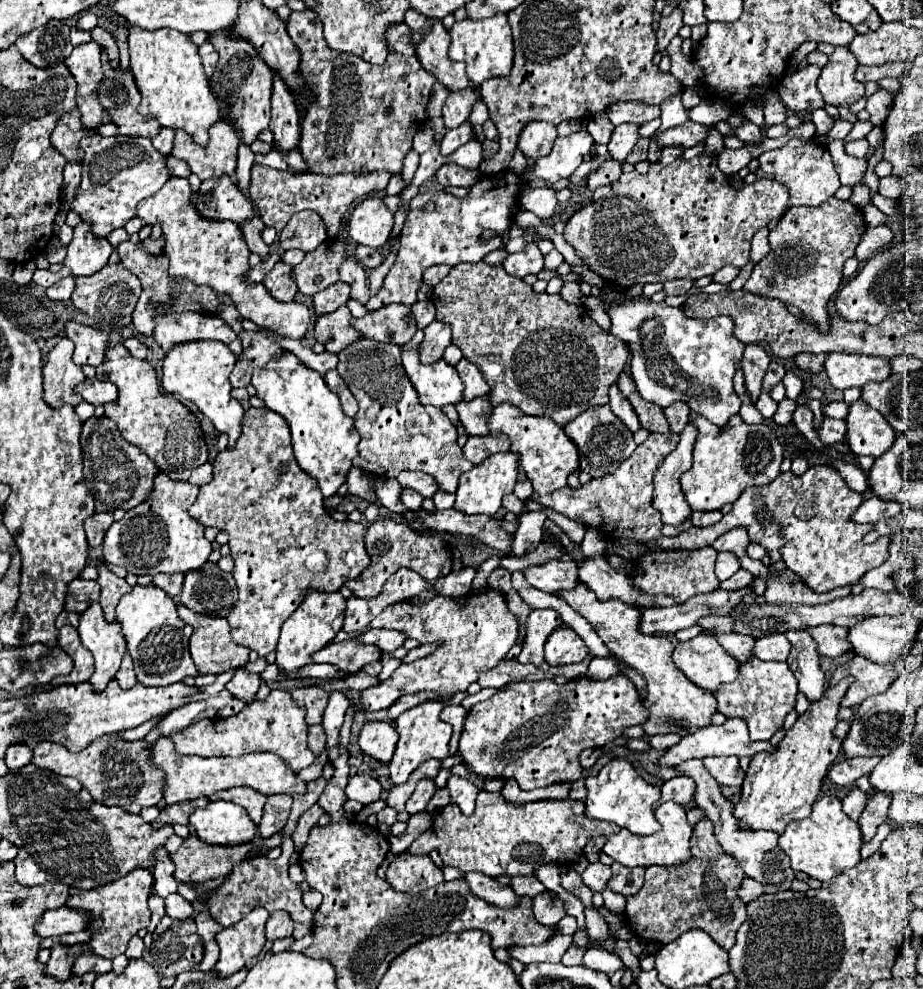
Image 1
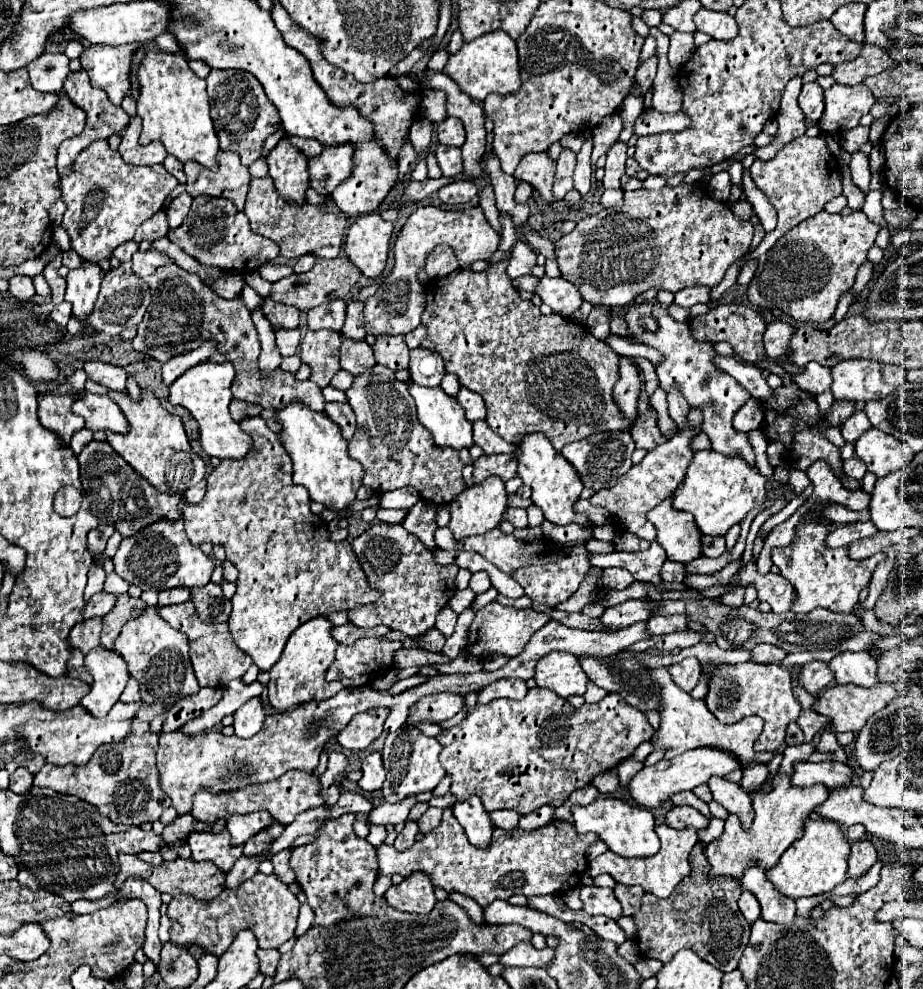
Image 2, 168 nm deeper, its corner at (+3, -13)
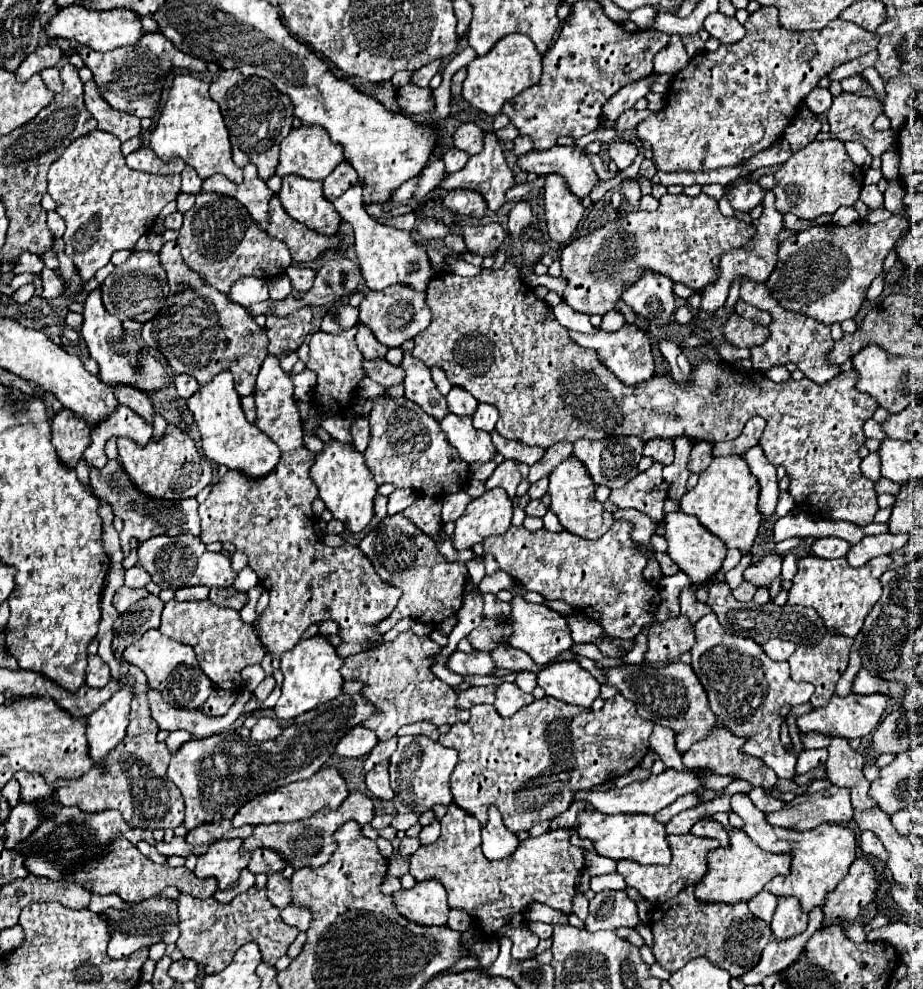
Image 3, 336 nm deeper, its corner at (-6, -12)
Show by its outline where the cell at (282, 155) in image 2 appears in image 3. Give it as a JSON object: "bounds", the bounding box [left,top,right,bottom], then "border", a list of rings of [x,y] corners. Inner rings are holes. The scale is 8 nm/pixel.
{"bounds":[279,176,341,236],"border":[[[285,176],[279,200],[283,210],[291,218],[303,222],[307,228],[325,236],[333,236],[341,224],[341,216],[337,214],[333,204],[323,196],[321,182]]]}

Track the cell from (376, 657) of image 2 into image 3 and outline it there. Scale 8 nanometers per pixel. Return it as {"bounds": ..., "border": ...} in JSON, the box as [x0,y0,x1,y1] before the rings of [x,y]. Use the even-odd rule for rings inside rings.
{"bounds":[341,632,469,742],"border":[[[403,632],[397,640],[383,642],[381,646],[367,650],[363,654],[355,654],[343,660],[341,676],[343,680],[361,682],[363,696],[369,704],[375,706],[373,716],[369,716],[361,726],[373,730],[379,742],[385,742],[397,734],[397,730],[411,722],[427,720],[435,726],[441,724],[457,724],[467,722],[469,712],[457,710],[457,694],[451,686],[445,686],[433,672],[433,660],[441,652],[441,646],[433,642],[429,636],[417,636],[413,632]]]}

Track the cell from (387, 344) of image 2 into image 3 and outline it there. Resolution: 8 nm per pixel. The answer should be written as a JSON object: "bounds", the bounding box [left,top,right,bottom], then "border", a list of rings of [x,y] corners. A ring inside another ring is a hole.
{"bounds":[401,352,449,422],"border":[[[411,352],[403,354],[401,366],[407,372],[407,376],[405,376],[405,398],[409,398],[411,402],[417,402],[437,422],[441,418],[445,418],[445,412],[449,412],[445,396],[441,396],[439,390],[435,390],[433,380],[431,380],[431,372],[427,370],[427,366],[421,360],[413,358]]]}

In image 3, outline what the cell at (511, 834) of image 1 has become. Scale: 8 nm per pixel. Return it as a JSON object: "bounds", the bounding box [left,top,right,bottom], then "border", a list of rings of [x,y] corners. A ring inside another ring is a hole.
{"bounds":[409,804,585,960],"border":[[[451,804],[447,814],[441,818],[441,836],[429,846],[421,846],[411,858],[409,874],[421,880],[437,880],[445,886],[449,894],[449,908],[467,912],[473,920],[481,924],[481,930],[489,936],[503,938],[509,936],[513,942],[511,956],[515,960],[527,960],[539,938],[521,926],[523,912],[529,904],[541,902],[563,914],[571,914],[573,898],[577,896],[575,878],[585,868],[583,848],[569,842],[569,828],[549,830],[539,838],[527,838],[519,848],[503,860],[487,860],[481,856],[479,830],[475,828],[475,818]]]}

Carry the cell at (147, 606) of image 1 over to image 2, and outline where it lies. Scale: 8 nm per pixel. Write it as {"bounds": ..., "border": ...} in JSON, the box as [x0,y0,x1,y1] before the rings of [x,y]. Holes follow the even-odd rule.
{"bounds":[114,607,200,703],"border":[[[146,607],[142,615],[122,627],[114,641],[114,651],[124,657],[130,675],[140,683],[142,703],[170,703],[200,689],[188,657],[188,637],[160,619],[156,607]]]}

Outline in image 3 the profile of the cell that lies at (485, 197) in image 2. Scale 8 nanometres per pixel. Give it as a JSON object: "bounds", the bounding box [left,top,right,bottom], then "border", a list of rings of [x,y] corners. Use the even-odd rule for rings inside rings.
{"bounds":[411,256,879,528],"border":[[[511,256],[501,270],[491,272],[485,268],[477,278],[439,272],[425,290],[425,302],[433,314],[431,324],[421,334],[417,334],[415,348],[411,350],[411,354],[429,368],[439,366],[453,386],[473,394],[477,402],[493,404],[499,410],[499,422],[495,430],[503,438],[543,448],[563,440],[601,440],[605,436],[621,434],[637,436],[643,442],[653,438],[675,440],[679,436],[687,436],[691,444],[699,440],[715,444],[737,438],[751,416],[763,416],[767,420],[765,432],[761,434],[763,454],[773,466],[785,468],[789,476],[789,494],[793,496],[799,510],[829,520],[845,520],[861,528],[873,522],[873,516],[879,510],[877,492],[873,482],[863,478],[859,470],[861,458],[857,450],[865,442],[863,424],[875,414],[879,404],[875,398],[855,390],[857,376],[853,370],[839,374],[825,386],[819,386],[809,378],[789,378],[781,384],[775,384],[771,390],[771,380],[763,372],[739,372],[729,362],[715,364],[705,358],[693,362],[693,386],[681,386],[681,382],[665,376],[665,372],[654,375],[643,384],[625,386],[603,364],[599,364],[593,350],[585,350],[569,340],[567,328],[563,328],[553,318],[551,306],[539,300],[533,294],[533,288],[525,286],[517,274],[519,270],[515,256]]]}

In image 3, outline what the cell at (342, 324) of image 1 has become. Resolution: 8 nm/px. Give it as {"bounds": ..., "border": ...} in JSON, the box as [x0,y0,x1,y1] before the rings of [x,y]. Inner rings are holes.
{"bounds":[363,360,405,388],"border":[[[365,360],[363,368],[371,380],[379,382],[385,388],[399,386],[399,384],[403,384],[403,378],[405,378],[405,370],[391,366],[387,360]]]}

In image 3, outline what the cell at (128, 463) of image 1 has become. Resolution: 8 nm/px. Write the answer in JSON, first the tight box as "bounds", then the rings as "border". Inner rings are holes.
{"bounds":[91,460,201,556],"border":[[[109,460],[105,468],[93,468],[91,470],[91,488],[93,494],[97,498],[103,498],[111,504],[115,516],[123,518],[125,528],[121,530],[121,538],[125,544],[125,556],[131,552],[131,544],[129,538],[135,536],[137,540],[149,540],[153,536],[165,534],[171,530],[175,534],[193,534],[199,536],[201,534],[201,526],[199,526],[199,502],[195,498],[185,498],[185,500],[153,500],[153,498],[145,498],[139,490],[135,490],[135,486],[129,482],[129,478],[121,472],[121,466],[117,460]]]}

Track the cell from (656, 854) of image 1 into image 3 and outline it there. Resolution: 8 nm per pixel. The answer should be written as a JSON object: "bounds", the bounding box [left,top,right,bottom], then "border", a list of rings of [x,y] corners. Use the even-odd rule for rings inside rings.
{"bounds":[617,834,719,902],"border":[[[671,834],[667,836],[671,854],[673,854],[673,862],[669,866],[641,866],[637,862],[629,862],[629,860],[621,860],[617,862],[617,872],[625,878],[627,886],[637,888],[641,892],[641,896],[649,902],[667,902],[673,896],[677,896],[683,888],[687,888],[689,884],[699,884],[701,878],[705,876],[705,856],[709,850],[719,848],[719,840],[711,840],[711,838],[697,838],[693,834]]]}

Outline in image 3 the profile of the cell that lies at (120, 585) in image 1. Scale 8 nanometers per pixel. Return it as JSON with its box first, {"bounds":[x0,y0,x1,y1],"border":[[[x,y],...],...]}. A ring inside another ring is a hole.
{"bounds":[113,596,163,658],"border":[[[159,596],[143,598],[141,602],[129,606],[125,614],[121,614],[113,624],[113,654],[121,658],[123,650],[137,642],[147,630],[159,628],[161,624],[161,610],[163,602]]]}

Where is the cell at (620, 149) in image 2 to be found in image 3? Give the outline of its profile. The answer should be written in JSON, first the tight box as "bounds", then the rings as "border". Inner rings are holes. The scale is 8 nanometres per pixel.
{"bounds":[607,140,639,172],"border":[[[615,140],[615,142],[611,142],[609,148],[607,148],[607,152],[609,152],[609,158],[619,166],[621,172],[623,172],[625,168],[629,168],[631,162],[635,160],[635,156],[639,154],[637,146],[633,146],[631,142],[625,142],[625,140]]]}

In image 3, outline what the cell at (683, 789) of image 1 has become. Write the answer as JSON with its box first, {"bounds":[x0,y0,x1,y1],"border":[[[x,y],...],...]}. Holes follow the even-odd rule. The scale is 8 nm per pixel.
{"bounds":[691,820,729,846],"border":[[[699,820],[691,832],[695,836],[701,836],[701,838],[717,838],[721,842],[721,846],[729,846],[729,834],[723,830],[723,826],[715,820]]]}

